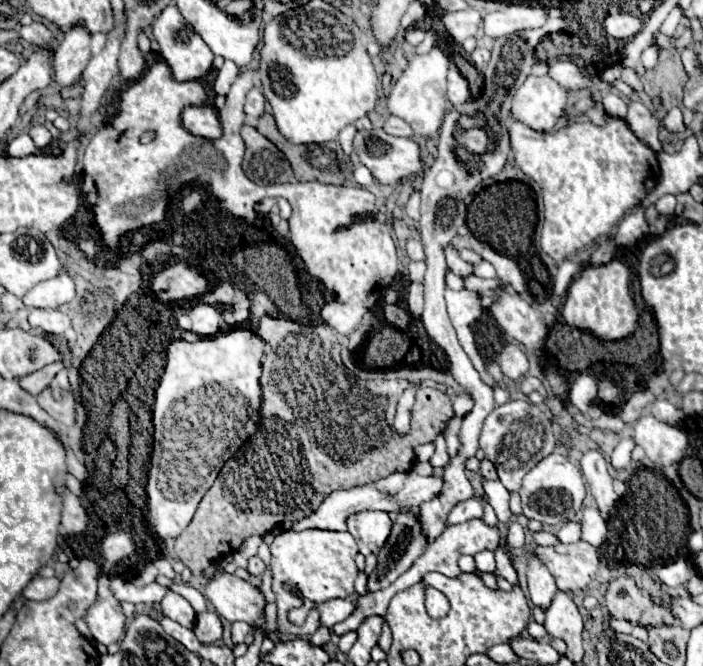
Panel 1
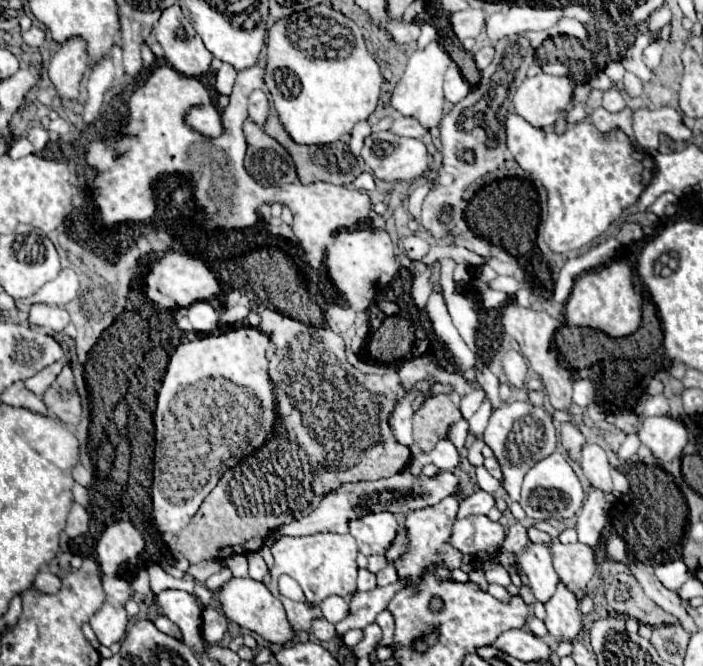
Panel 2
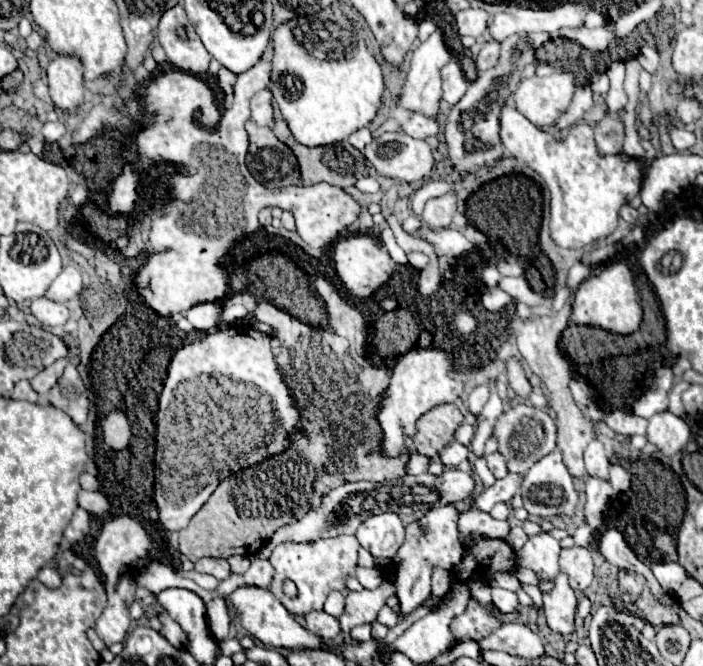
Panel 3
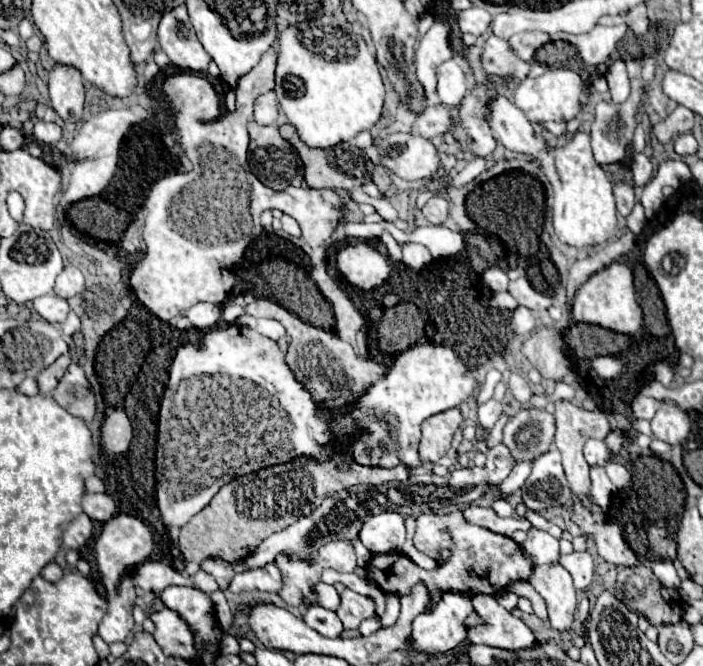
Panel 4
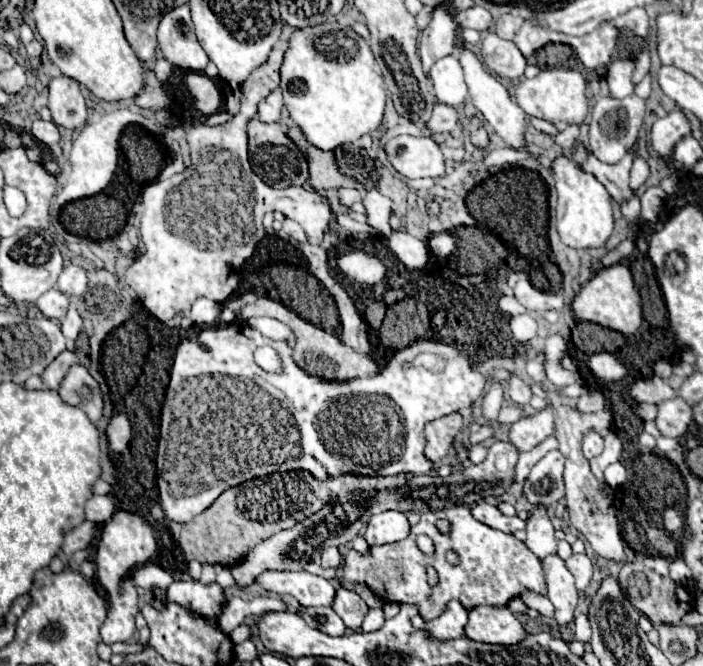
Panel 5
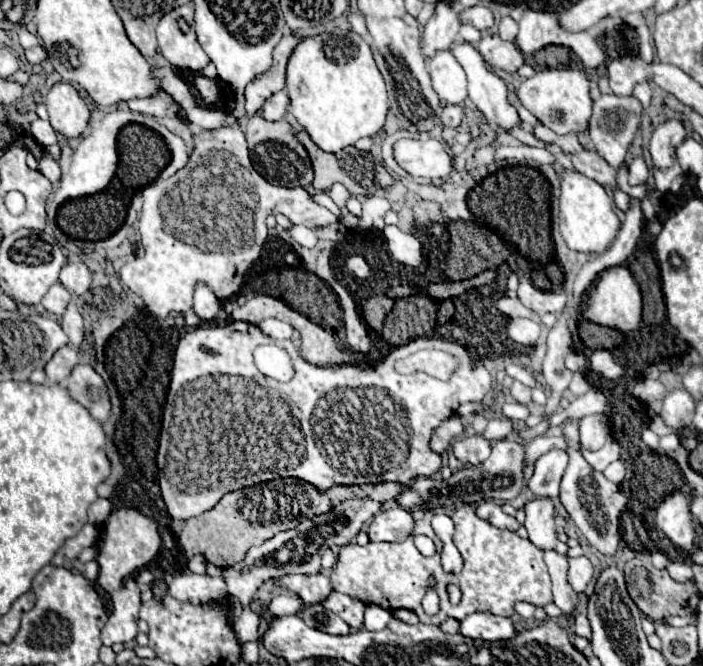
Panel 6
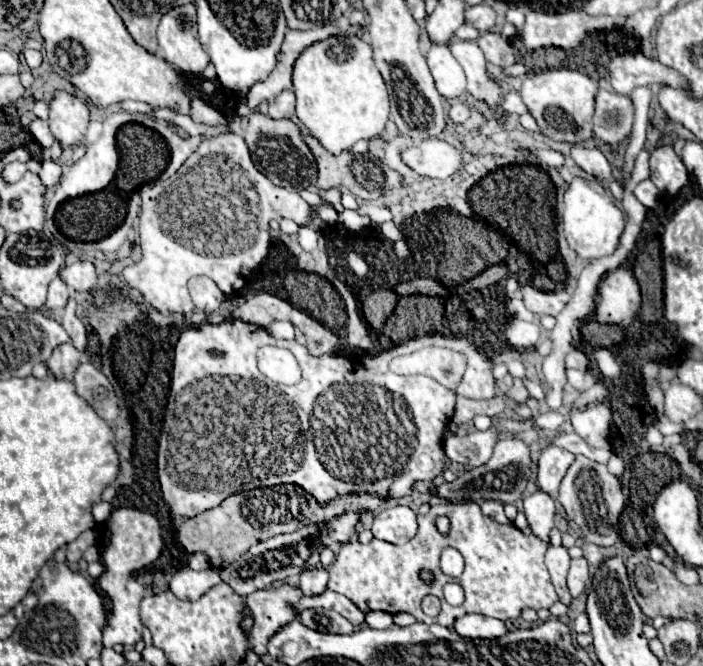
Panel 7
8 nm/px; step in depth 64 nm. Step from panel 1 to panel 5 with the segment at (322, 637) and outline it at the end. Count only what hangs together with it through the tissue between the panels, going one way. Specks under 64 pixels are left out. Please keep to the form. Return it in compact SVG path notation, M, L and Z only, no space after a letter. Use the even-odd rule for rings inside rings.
M324 606L302 608L300 616L304 618L304 622L308 626L312 626L312 628L328 634L328 636L342 636L342 634L346 634L344 622L340 620L340 616L332 608L324 608Z

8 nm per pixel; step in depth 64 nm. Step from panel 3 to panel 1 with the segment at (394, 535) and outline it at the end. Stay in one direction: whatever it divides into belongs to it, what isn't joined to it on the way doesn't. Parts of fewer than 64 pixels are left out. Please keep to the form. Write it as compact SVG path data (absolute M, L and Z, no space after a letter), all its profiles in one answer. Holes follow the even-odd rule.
M358 512L348 518L348 532L354 536L364 556L378 554L392 530L392 518L386 512Z

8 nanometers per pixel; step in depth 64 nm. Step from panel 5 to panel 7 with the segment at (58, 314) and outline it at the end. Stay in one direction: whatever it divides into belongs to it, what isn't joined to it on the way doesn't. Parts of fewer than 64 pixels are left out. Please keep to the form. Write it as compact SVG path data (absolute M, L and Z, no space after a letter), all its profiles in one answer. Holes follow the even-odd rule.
M56 276L48 288L48 300L46 300L46 308L50 310L56 310L56 308L64 308L66 306L66 300L68 300L68 286L66 282Z

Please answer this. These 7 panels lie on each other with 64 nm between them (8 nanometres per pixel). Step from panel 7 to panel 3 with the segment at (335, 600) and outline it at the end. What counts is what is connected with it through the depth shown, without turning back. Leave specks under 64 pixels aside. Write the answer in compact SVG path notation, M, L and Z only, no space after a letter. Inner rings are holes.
M392 582L380 584L376 590L362 590L362 592L348 592L346 594L346 608L342 612L340 626L344 632L350 632L358 624L370 624L376 620L378 610L386 604L386 598L396 592Z

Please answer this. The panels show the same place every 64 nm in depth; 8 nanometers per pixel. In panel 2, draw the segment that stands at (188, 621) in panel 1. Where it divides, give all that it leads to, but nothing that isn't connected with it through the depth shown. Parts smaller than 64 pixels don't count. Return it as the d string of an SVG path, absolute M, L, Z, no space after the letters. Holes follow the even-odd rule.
M164 590L156 596L156 604L162 608L162 614L168 616L184 634L184 626L192 626L194 620L202 620L202 608L196 604L196 598L184 590Z

